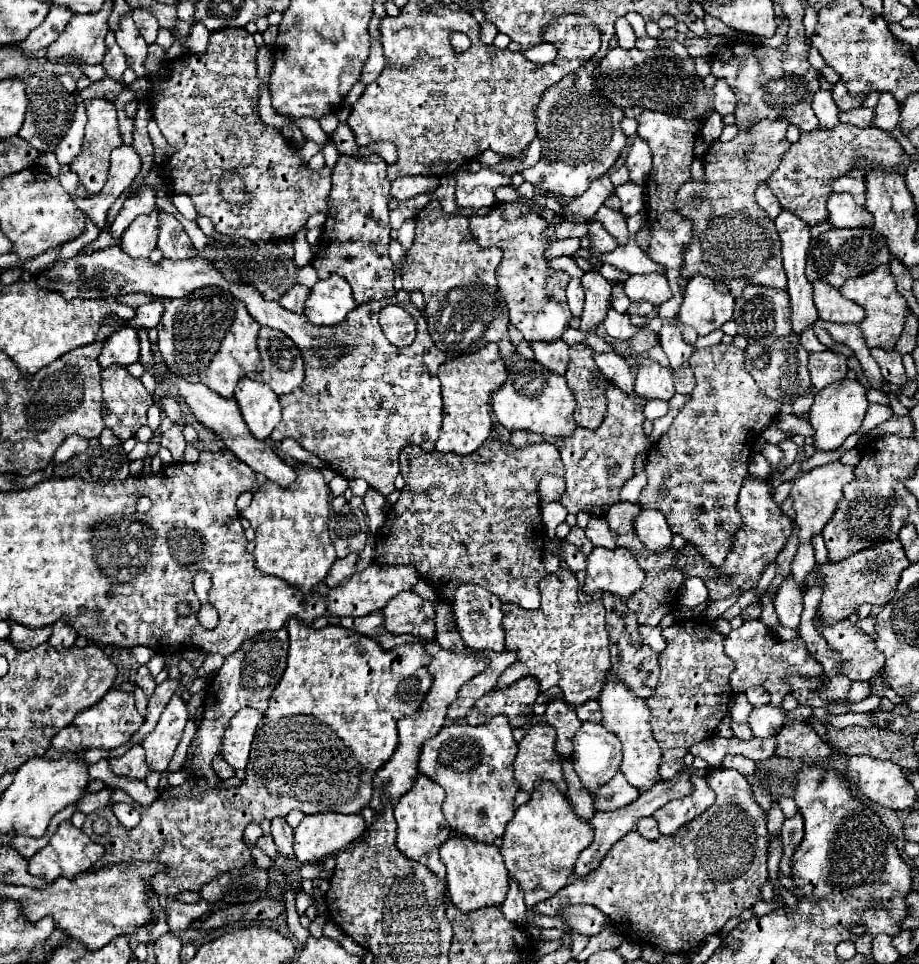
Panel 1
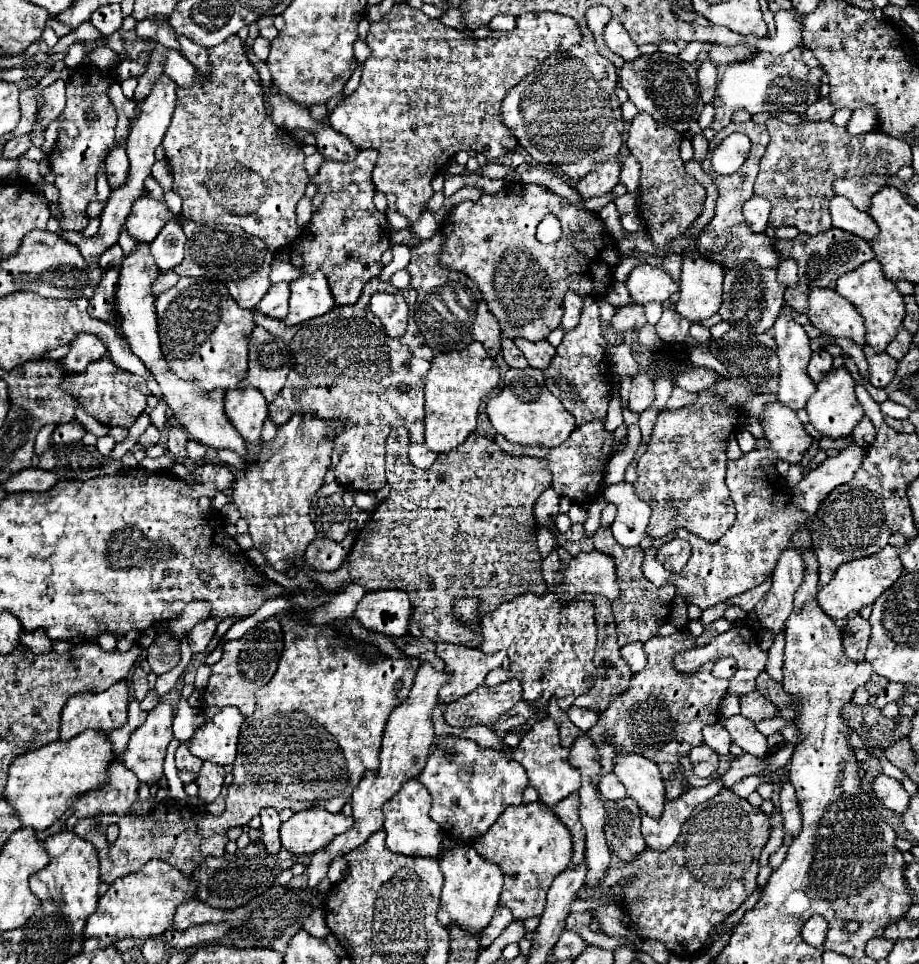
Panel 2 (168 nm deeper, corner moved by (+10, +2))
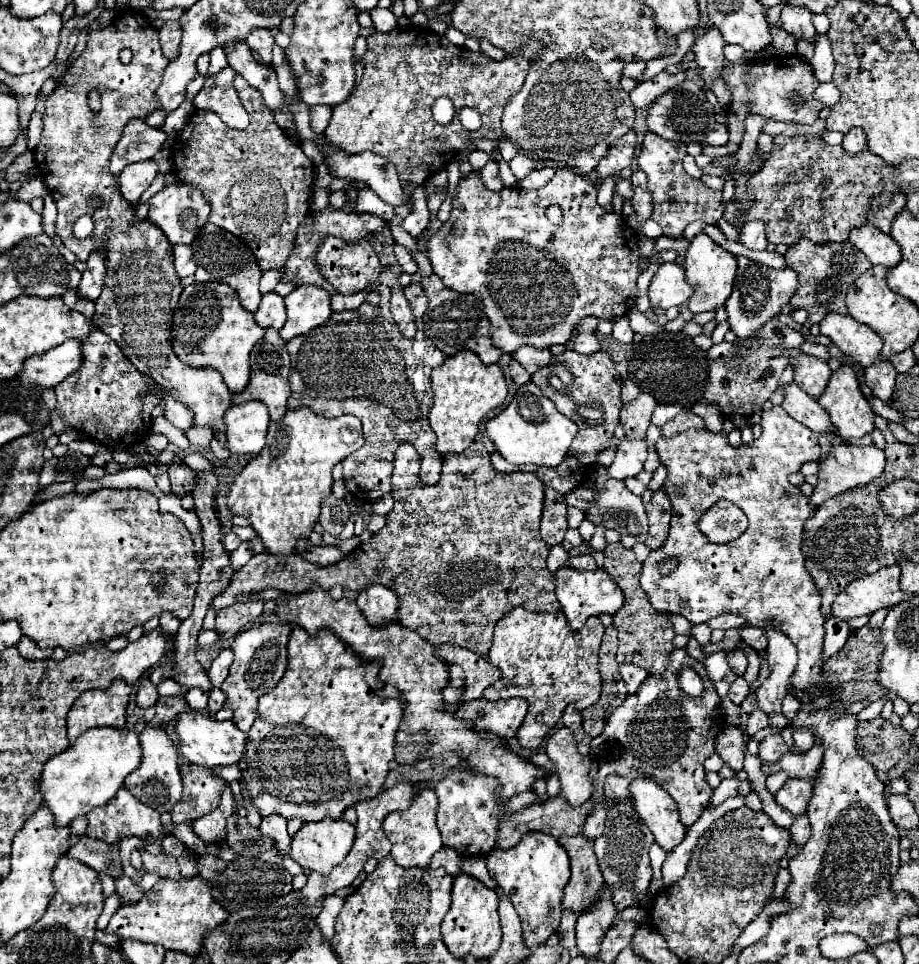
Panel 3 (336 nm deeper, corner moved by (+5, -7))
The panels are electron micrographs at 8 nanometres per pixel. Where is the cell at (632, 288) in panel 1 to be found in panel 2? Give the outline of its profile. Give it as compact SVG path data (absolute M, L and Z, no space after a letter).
M638 265L630 271L626 279L626 287L632 295L632 301L638 305L650 301L666 301L674 291L678 291L678 283L662 269L650 265Z

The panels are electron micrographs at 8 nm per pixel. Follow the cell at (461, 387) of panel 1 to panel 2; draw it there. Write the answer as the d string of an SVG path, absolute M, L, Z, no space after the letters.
M472 343L464 351L440 353L432 359L432 367L426 375L426 447L430 451L442 453L464 443L464 439L476 429L478 407L484 397L498 385L498 365L486 355L480 343Z

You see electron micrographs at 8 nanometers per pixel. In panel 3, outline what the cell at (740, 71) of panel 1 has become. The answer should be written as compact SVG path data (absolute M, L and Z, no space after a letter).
M775 56L747 65L729 64L723 68L723 78L731 88L733 102L727 112L727 128L729 128L729 142L725 146L703 146L703 154L717 158L725 154L735 154L745 134L745 118L749 114L759 114L763 118L781 120L789 124L811 124L817 120L819 110L823 108L819 102L813 100L813 92L819 86L817 78L813 76L813 68L801 56Z

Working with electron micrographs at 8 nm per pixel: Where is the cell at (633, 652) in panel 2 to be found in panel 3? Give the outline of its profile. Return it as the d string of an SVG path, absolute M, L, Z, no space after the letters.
M627 664L627 666L619 666L619 672L625 680L625 686L627 686L627 694L635 694L639 690L639 686L645 682L647 678L647 672L643 672L643 668L635 668L633 664Z

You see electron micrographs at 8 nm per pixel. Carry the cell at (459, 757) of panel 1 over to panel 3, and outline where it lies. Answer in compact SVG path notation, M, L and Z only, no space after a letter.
M461 768L447 772L447 778L435 786L435 794L439 798L437 828L443 836L443 846L449 846L465 856L489 854L495 848L495 840L497 840L497 832L499 832L497 830L499 818L509 814L511 810L531 806L537 800L535 792L531 790L531 792L523 792L523 794L511 798L505 806L499 806L495 802L495 788L497 788L497 780L491 776L479 776L469 770L461 770Z

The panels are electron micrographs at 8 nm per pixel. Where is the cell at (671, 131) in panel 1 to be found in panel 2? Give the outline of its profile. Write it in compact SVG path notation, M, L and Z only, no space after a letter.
M638 113L628 129L626 145L630 153L640 161L640 203L638 213L644 219L646 231L652 237L656 249L670 249L670 243L682 239L686 229L696 221L702 213L706 191L704 187L686 173L684 161L680 159L680 141L682 135L672 127L666 127L654 121L646 113Z

